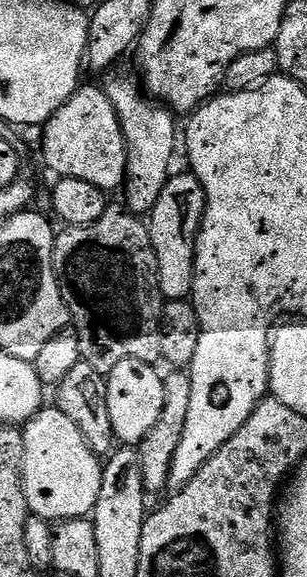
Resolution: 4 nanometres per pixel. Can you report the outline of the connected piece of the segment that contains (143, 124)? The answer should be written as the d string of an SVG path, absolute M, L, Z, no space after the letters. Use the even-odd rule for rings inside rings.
M134 76L115 77L105 85L107 98L117 111L121 131L127 148L127 172L121 186L126 208L136 215L150 214L157 203L168 177L172 176L171 156L175 153L176 114L165 105L156 103L145 95Z

